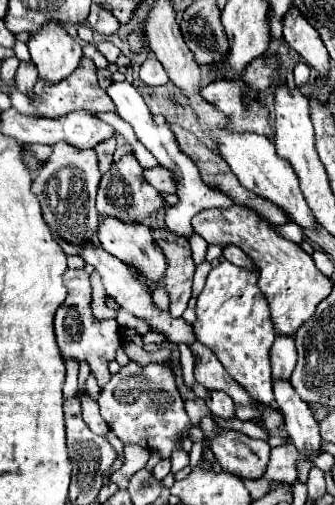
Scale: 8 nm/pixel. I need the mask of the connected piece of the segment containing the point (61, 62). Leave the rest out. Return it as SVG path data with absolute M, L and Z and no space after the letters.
M49 21L43 29L33 33L27 45L31 59L39 69L39 79L51 85L69 77L83 57L81 45L55 21Z

